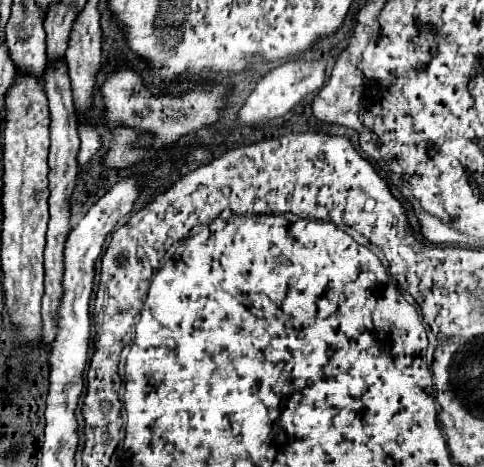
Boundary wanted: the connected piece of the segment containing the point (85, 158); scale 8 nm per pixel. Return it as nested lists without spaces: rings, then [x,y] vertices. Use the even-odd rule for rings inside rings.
[[[89,124],[79,126],[79,136],[81,136],[81,150],[79,150],[79,166],[87,164],[91,156],[101,148],[101,138],[97,130]]]

